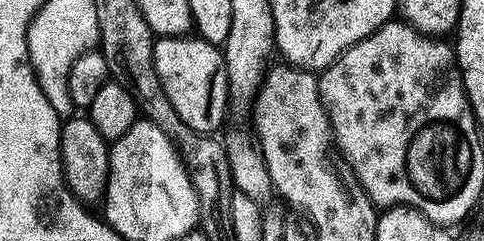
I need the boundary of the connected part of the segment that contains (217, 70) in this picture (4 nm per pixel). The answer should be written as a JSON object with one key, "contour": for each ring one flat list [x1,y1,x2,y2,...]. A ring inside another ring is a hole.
{"contour":[[163,36,154,42,156,74,168,94,168,102,180,114,189,128,207,134,217,133,217,128,228,117,230,87,226,77,226,57,223,49,207,40,186,36]]}

